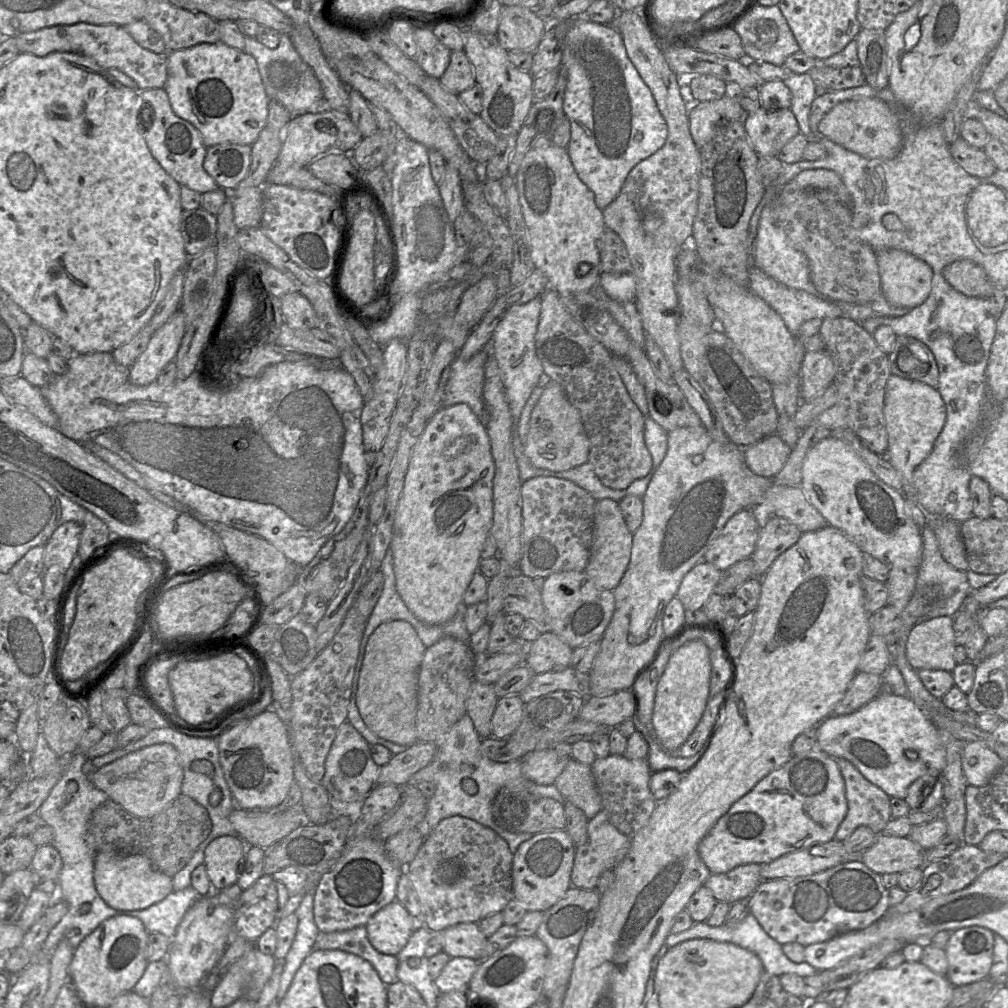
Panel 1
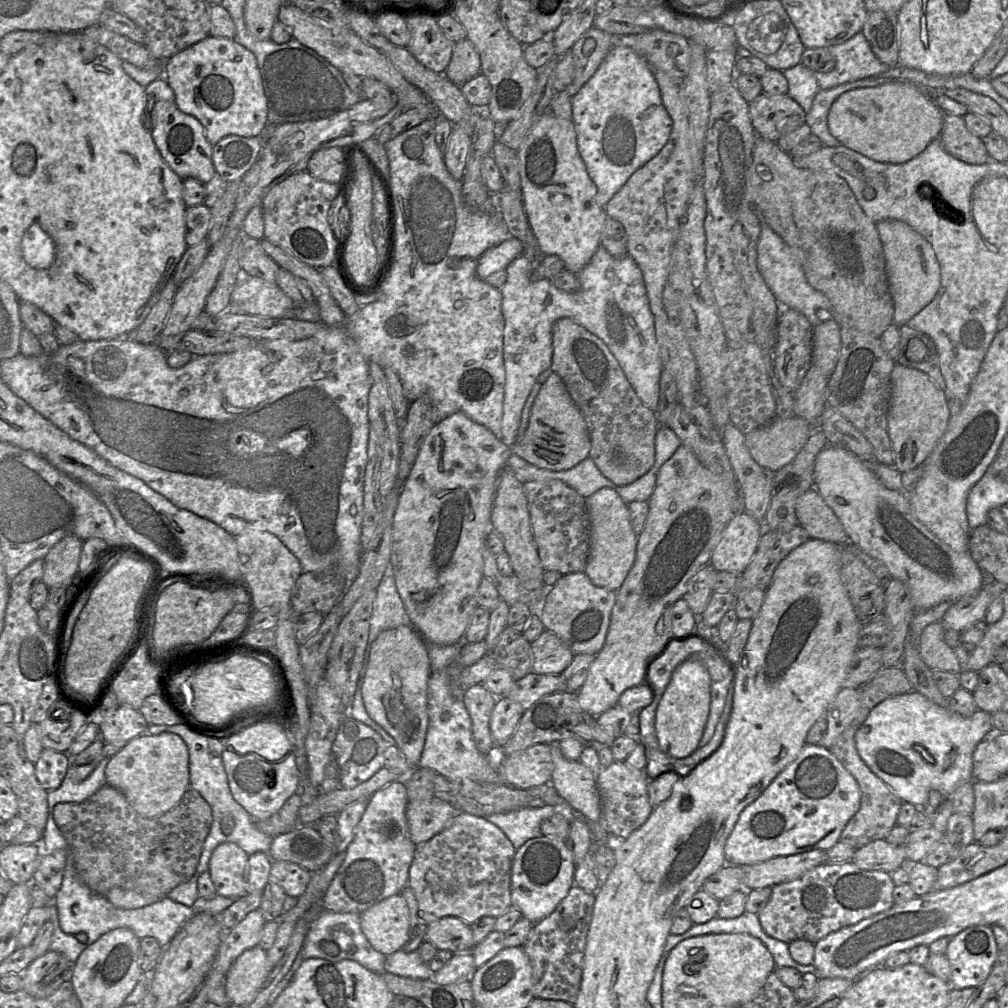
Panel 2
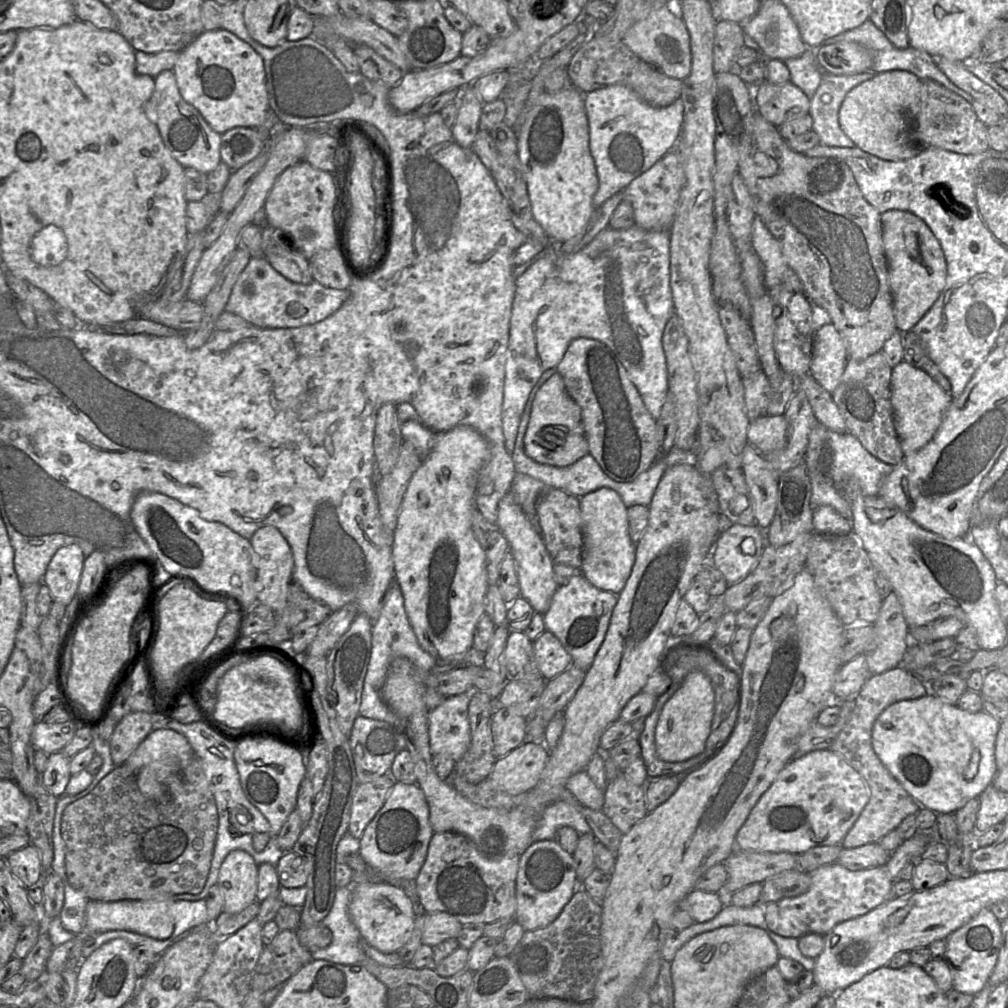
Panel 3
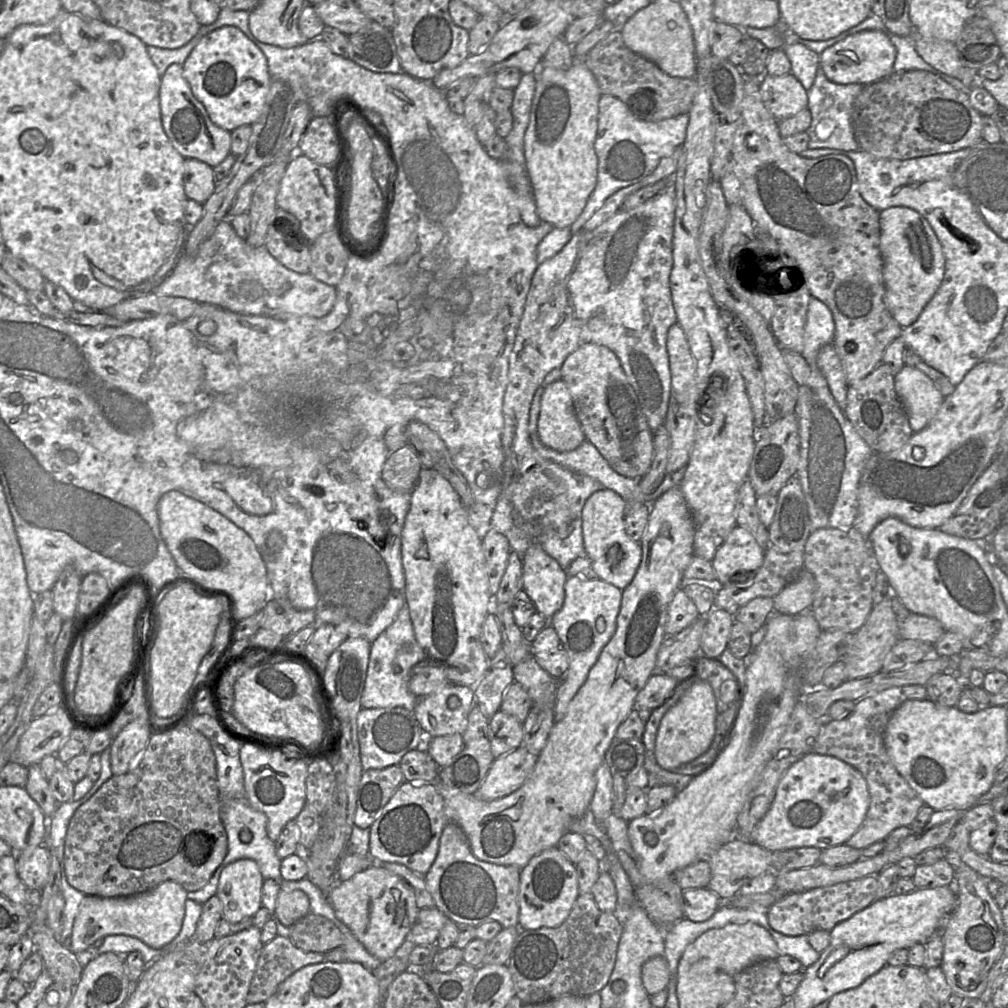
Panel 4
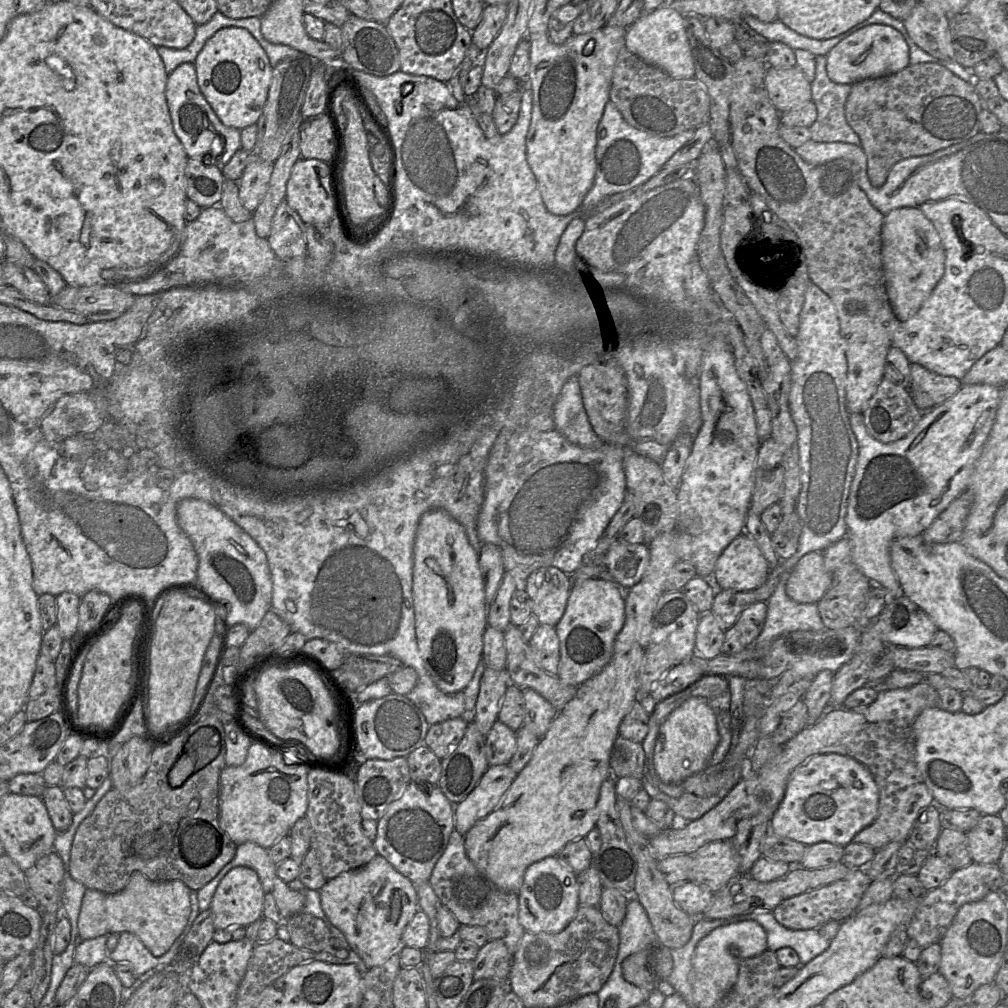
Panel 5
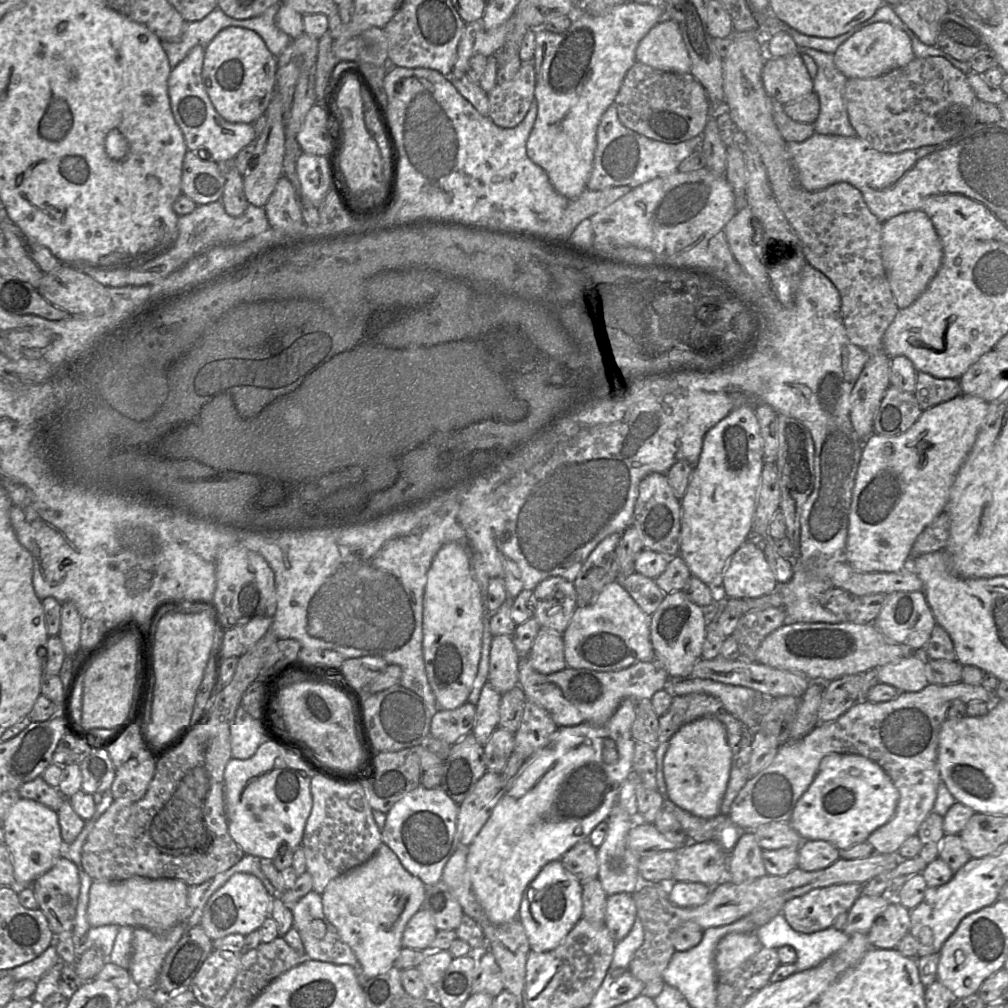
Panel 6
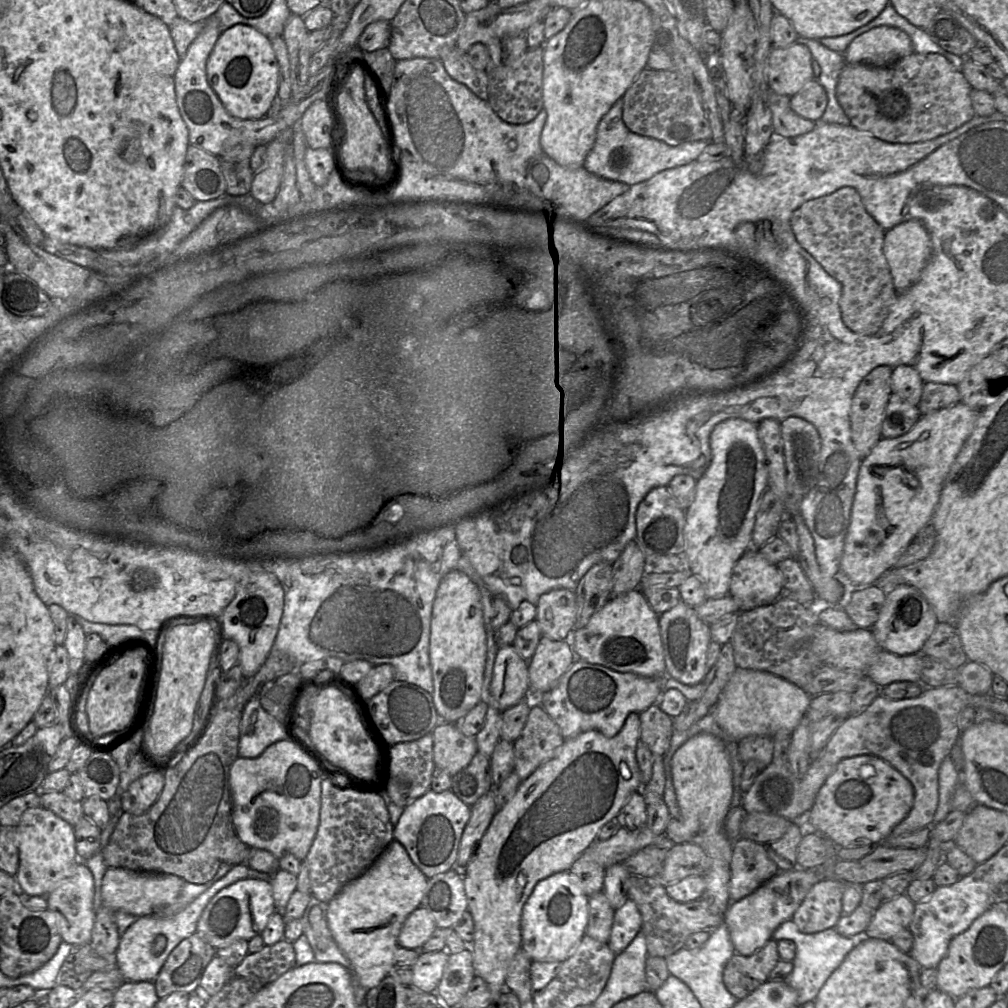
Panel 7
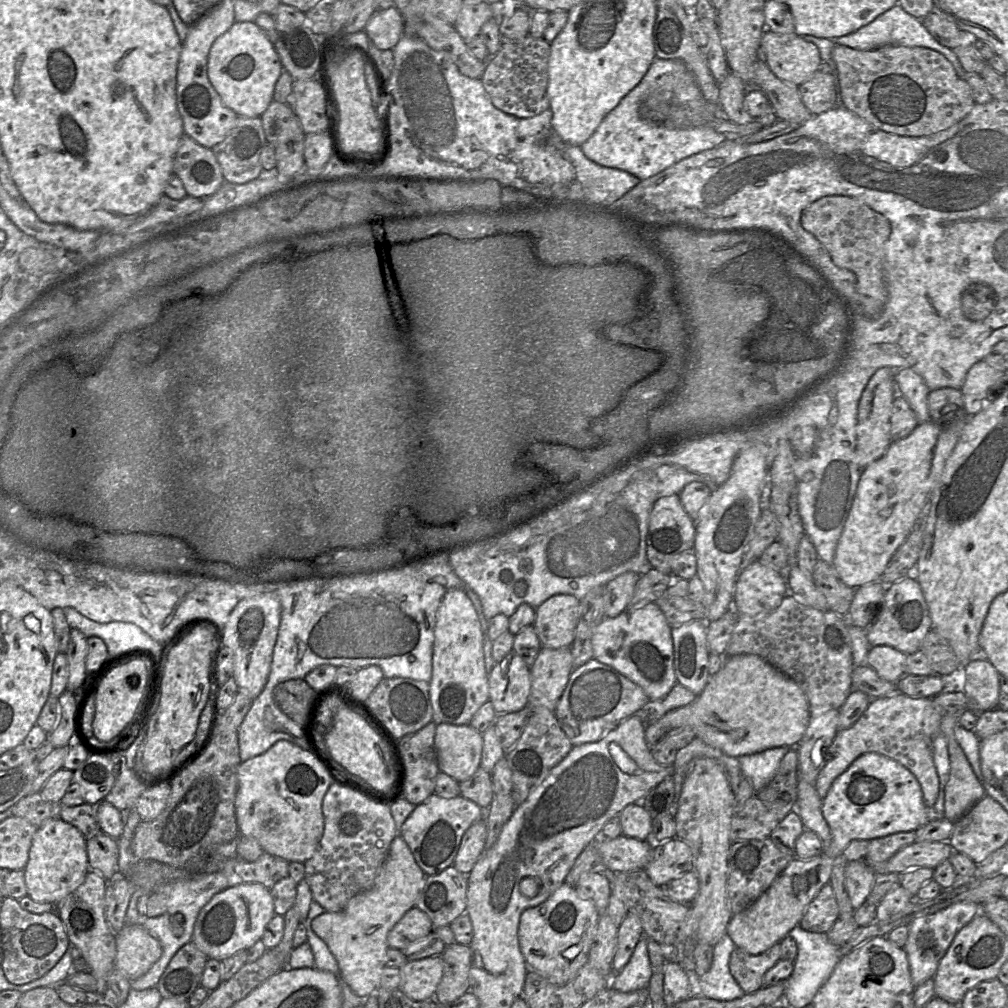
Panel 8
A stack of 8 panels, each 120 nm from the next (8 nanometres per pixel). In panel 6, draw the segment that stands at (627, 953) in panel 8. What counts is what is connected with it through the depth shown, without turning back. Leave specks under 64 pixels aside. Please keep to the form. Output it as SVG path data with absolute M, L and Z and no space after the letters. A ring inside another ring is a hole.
M617 893L607 897L604 924L616 943L628 935L636 916L632 894Z

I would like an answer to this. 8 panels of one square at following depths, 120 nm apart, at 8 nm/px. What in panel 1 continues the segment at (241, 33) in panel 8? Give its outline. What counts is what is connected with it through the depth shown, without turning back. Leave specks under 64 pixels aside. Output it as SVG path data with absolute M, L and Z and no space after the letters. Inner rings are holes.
M219 41L171 51L165 57L168 77L164 88L172 110L178 117L196 127L207 148L222 143L252 146L256 142L268 118L269 96L253 56Z

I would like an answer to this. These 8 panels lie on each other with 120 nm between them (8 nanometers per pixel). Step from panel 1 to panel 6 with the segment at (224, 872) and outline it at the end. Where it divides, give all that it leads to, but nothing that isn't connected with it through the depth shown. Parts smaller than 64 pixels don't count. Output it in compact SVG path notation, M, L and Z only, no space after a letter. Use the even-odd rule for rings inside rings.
M235 873L207 901L200 925L213 941L230 934L246 936L258 930L269 917L271 903L272 897L260 879L249 873Z

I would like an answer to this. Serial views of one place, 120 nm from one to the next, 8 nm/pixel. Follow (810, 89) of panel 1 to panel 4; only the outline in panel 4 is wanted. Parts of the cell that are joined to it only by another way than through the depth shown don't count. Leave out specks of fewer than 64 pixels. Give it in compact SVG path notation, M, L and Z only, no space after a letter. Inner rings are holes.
M802 43L786 44L783 47L791 63L791 72L808 91L820 68L819 55Z

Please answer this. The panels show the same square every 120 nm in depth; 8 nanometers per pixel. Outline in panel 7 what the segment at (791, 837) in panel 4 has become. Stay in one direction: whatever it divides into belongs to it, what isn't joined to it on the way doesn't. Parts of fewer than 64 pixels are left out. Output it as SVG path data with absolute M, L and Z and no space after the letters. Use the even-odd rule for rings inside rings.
M861 755L844 759L838 764L835 772L827 778L818 792L813 807L804 816L815 833L825 836L837 847L852 847L859 843L877 845L884 842L909 814L913 802L914 790L908 779L883 759Z

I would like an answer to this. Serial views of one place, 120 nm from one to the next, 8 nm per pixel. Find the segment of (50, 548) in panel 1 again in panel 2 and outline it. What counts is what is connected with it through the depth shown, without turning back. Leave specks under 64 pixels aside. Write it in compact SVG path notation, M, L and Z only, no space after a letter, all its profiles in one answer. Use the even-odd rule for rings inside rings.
M67 535L44 558L42 581L48 588L68 587L77 574L83 541Z

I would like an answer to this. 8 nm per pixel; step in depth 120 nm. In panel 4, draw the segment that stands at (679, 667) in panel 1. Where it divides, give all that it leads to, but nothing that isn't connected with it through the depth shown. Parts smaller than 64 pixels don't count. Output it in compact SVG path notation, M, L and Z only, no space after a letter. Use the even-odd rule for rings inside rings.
M700 680L695 682L661 719L655 742L658 764L668 771L673 771L696 759L709 749L715 732L716 699L710 684Z

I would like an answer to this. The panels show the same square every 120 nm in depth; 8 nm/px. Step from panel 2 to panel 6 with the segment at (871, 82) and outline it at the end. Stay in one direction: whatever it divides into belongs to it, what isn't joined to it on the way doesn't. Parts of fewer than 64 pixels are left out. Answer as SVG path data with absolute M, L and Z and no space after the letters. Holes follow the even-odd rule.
M799 48L799 53L806 53L817 65L813 91L819 98L820 111L813 124L815 133L844 137L856 136L849 121L844 100L848 78L836 67L834 54L813 48Z

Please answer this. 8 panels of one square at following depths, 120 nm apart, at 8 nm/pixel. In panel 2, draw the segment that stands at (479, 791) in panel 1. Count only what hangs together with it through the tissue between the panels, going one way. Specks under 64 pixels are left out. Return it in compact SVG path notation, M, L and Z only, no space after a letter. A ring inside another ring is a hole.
M456 699L440 720L430 721L418 767L431 769L450 780L468 779L478 784L505 783L491 757L477 749L472 736L471 717L462 699ZM568 803L544 807L525 807L506 813L478 817L484 817L499 827L517 850L529 839L542 836L540 828L542 820L553 814L561 814L569 822L576 818L574 810Z

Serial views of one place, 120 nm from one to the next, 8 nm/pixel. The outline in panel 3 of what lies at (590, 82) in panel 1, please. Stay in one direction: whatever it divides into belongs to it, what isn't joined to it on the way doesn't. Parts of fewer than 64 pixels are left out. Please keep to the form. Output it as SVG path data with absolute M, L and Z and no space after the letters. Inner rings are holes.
M620 84L584 94L590 151L599 179L593 205L598 208L677 148L684 123L684 104L678 99L667 107L652 107L631 88Z

